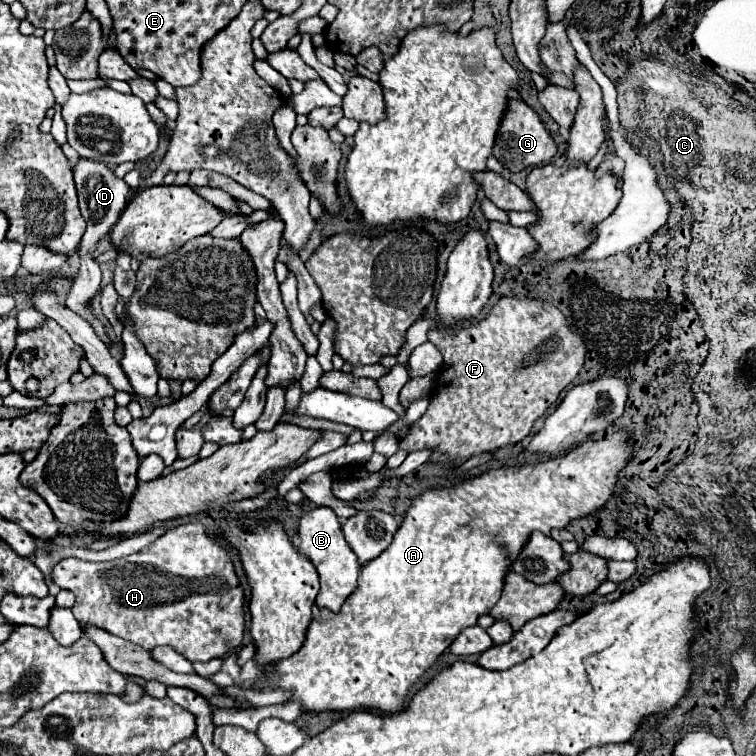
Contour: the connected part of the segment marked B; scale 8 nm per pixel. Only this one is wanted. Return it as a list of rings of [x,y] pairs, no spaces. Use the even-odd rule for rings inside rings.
[[[314,508],[300,518],[298,538],[300,538],[298,550],[314,564],[314,568],[320,576],[320,592],[318,592],[318,598],[316,598],[316,606],[318,608],[328,608],[328,610],[338,614],[344,600],[348,598],[348,594],[354,592],[356,580],[358,580],[358,574],[360,574],[356,554],[350,550],[348,542],[344,540],[342,524],[338,522],[336,514],[330,508]]]

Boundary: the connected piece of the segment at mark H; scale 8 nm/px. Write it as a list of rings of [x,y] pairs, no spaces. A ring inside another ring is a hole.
[[[182,524],[172,528],[140,552],[112,562],[64,558],[52,568],[50,576],[60,588],[74,592],[76,602],[72,612],[80,624],[102,628],[118,638],[142,646],[148,652],[156,646],[172,646],[174,650],[182,652],[184,658],[190,658],[190,662],[208,662],[234,652],[242,644],[246,628],[244,588],[236,578],[234,564],[224,542],[204,524]]]

